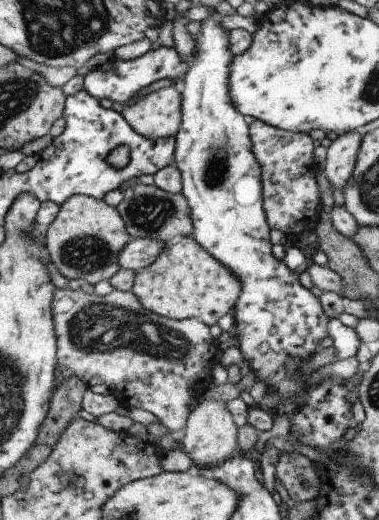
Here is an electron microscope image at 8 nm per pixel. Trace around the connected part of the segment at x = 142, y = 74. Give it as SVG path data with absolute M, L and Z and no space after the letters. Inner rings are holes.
M159 46L150 49L145 54L131 60L115 60L111 57L111 62L107 62L100 67L93 68L84 76L84 89L91 93L93 98L99 100L111 100L112 102L129 102L137 92L147 88L149 84L163 80L175 80L184 82L187 74L190 73L192 64L187 64L181 60L177 48Z

